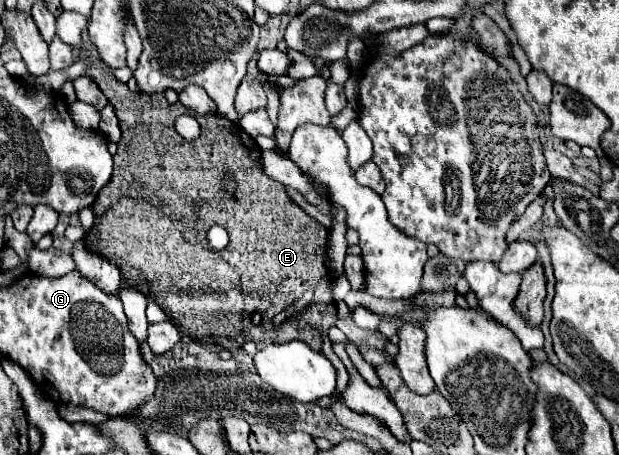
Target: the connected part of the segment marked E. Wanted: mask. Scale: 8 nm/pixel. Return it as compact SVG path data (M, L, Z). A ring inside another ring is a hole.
M83 34L83 50L79 54L91 60L87 76L99 84L109 104L113 104L123 132L119 150L115 154L113 176L91 206L95 222L83 238L85 246L95 254L105 256L105 260L111 260L111 264L121 270L125 284L139 288L139 292L145 292L147 298L161 304L161 310L177 326L183 340L195 340L219 348L227 348L227 344L243 346L245 342L283 344L303 340L315 352L321 352L321 336L327 334L337 320L337 308L331 296L335 280L325 264L329 230L311 220L297 204L289 200L285 186L263 172L261 160L255 156L261 154L261 148L249 134L243 132L243 128L239 128L239 124L225 120L219 114L201 116L185 108L181 102L169 104L163 94L131 92L127 84L109 74L109 66L97 58L87 34ZM181 114L189 114L201 124L201 136L197 140L183 140L175 132L173 124ZM225 172L231 172L237 178L239 188L235 196L225 196L221 192L221 178ZM215 224L223 226L229 234L229 244L221 250L207 242L207 232ZM309 289L315 292L311 304L307 304L293 318L273 324L275 314L293 305ZM253 312L263 314L263 324L251 322Z

